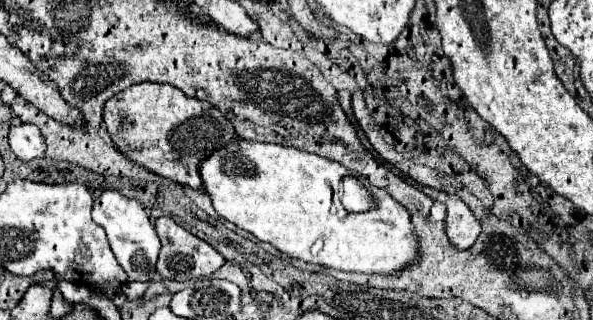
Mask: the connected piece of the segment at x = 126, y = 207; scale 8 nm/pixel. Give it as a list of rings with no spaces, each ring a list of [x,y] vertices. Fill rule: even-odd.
[[[103,191],[93,201],[93,221],[105,229],[111,251],[115,253],[119,265],[125,269],[129,281],[151,281],[155,275],[161,243],[155,227],[145,213],[145,207],[137,199],[123,197],[119,191]]]

